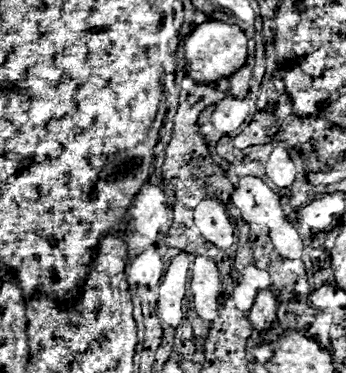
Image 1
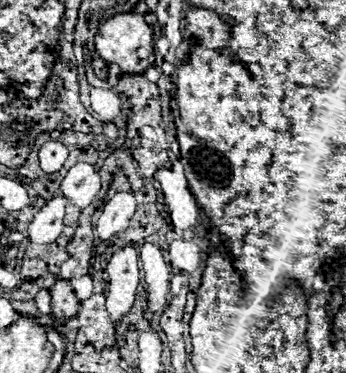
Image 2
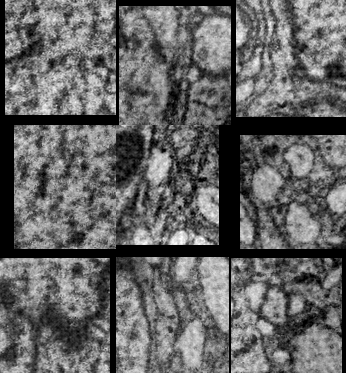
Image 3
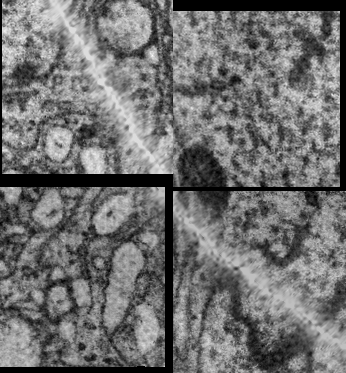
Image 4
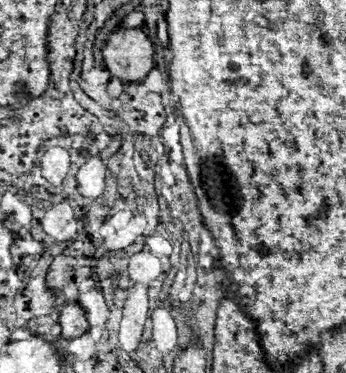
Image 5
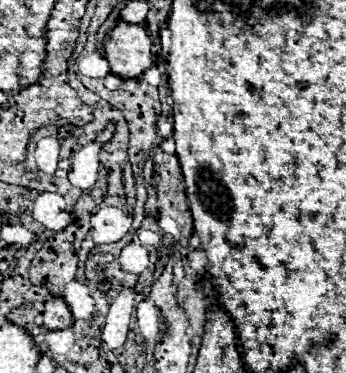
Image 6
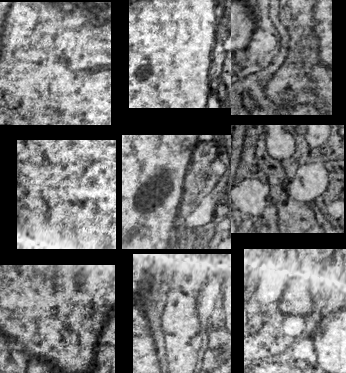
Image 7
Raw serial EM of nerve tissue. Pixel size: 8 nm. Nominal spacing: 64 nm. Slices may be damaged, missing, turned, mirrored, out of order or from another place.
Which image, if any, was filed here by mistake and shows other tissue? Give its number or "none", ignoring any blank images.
none

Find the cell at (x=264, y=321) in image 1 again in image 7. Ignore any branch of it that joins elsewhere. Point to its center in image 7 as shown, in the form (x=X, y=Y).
(x=295, y=301)

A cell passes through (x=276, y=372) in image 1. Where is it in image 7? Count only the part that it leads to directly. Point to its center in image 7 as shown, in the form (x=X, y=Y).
(x=341, y=344)

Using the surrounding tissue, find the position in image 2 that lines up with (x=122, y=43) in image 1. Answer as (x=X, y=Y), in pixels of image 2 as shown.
(x=218, y=35)

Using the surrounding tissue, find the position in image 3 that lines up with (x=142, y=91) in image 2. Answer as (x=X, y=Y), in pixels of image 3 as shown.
(x=202, y=87)

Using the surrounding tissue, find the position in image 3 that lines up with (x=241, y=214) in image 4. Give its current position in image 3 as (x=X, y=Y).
(x=112, y=215)

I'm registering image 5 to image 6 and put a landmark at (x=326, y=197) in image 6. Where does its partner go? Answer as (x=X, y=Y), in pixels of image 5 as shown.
(x=333, y=194)

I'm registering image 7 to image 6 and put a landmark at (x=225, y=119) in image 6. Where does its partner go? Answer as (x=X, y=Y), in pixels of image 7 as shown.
(x=155, y=79)

